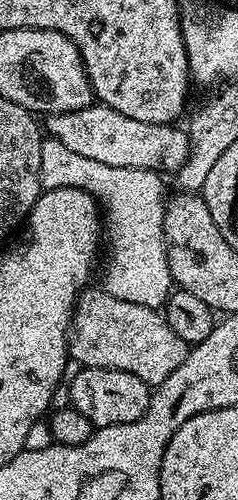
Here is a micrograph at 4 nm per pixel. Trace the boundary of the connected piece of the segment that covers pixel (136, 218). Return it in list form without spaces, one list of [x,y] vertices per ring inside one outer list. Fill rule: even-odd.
[[[49,137],[42,145],[41,186],[86,190],[101,205],[106,241],[112,249],[102,282],[105,292],[151,309],[163,308],[174,283],[165,255],[163,181],[163,176],[152,169],[112,167],[71,151]]]

